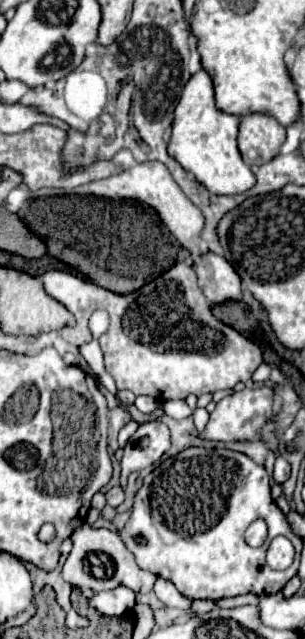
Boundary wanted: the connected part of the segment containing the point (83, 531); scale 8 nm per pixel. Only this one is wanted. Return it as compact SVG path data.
M82 524L72 536L72 542L74 542L74 548L62 568L62 574L64 574L64 580L74 584L74 586L80 586L80 588L92 588L96 592L100 590L110 590L110 588L116 588L116 586L128 586L130 590L134 592L150 592L154 588L154 582L156 582L156 576L142 570L138 564L136 564L136 558L134 554L126 548L126 544L122 542L120 534L116 530L108 530L108 528L92 528L88 524Z

